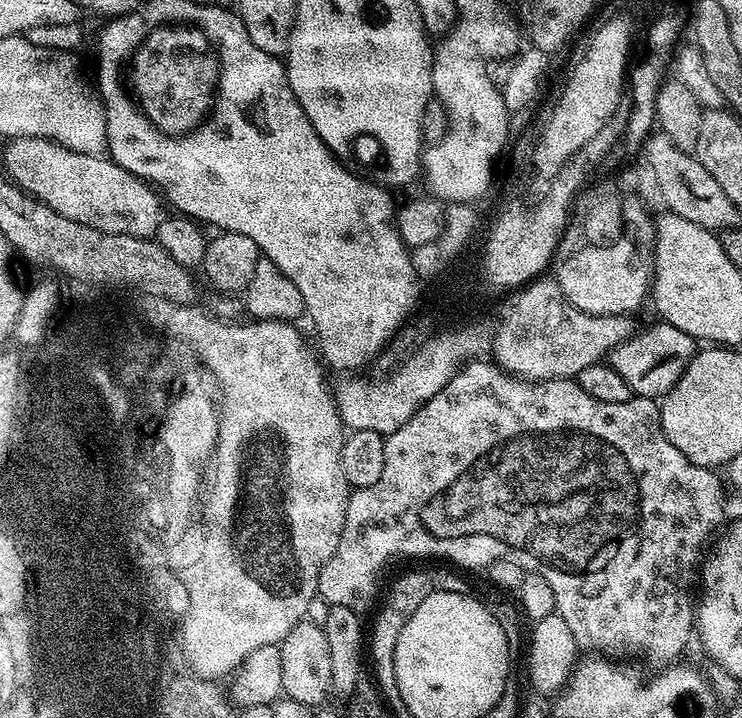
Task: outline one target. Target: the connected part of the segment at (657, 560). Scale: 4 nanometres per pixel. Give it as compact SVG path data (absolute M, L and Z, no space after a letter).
M476 358L464 365L456 375L452 376L446 386L442 386L442 390L438 390L438 394L434 394L434 398L430 398L420 409L415 412L406 423L398 430L394 430L386 437L384 441L384 465L382 466L382 478L378 478L378 482L374 482L374 486L366 486L365 488L355 489L348 497L348 509L346 510L346 518L344 519L344 528L340 531L338 538L338 546L334 550L334 554L330 558L330 562L326 562L320 571L318 578L318 586L324 586L323 590L318 593L322 599L330 596L330 605L349 607L350 610L357 614L364 614L368 608L368 591L376 584L376 575L380 572L380 567L387 562L391 556L445 556L448 560L453 560L456 564L461 564L464 568L480 568L487 569L488 565L495 560L505 560L506 562L514 562L518 566L524 568L525 573L533 576L541 576L546 578L550 590L554 590L554 598L556 599L555 615L561 616L566 622L566 626L570 626L570 634L574 634L577 649L597 648L597 653L612 654L608 652L641 652L644 656L649 656L654 663L660 664L656 666L664 666L669 662L677 661L684 647L688 644L688 635L691 637L694 632L694 588L692 592L692 583L698 580L698 565L702 560L702 552L700 556L700 547L704 543L709 543L710 537L725 523L726 515L723 512L723 504L726 497L725 481L720 481L716 477L717 473L710 468L703 468L694 462L690 462L690 458L686 458L686 454L682 454L682 450L678 450L678 446L674 446L674 442L670 442L670 438L666 438L666 434L662 430L662 422L660 421L660 406L653 397L633 395L632 399L626 402L598 402L598 398L590 398L590 394L586 394L586 390L582 390L582 386L577 384L575 379L567 380L521 380L519 376L511 375L504 371L499 364L489 362L487 364L484 358Z

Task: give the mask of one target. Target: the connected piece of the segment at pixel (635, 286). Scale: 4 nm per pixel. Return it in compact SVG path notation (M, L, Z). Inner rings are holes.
M647 211L638 214L636 225L628 233L628 240L620 240L616 248L604 248L599 251L585 251L583 248L570 258L559 261L560 273L554 276L557 284L564 292L564 297L578 310L589 312L595 316L627 316L636 314L650 296L650 281L654 276L654 220Z

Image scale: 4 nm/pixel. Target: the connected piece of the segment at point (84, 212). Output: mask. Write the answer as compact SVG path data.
M29 136L9 139L7 144L4 164L12 183L35 196L41 204L62 214L62 218L82 222L82 226L90 226L99 232L134 238L155 237L162 219L161 197L139 176L127 172L115 160L104 154L82 154L63 148L52 140Z

